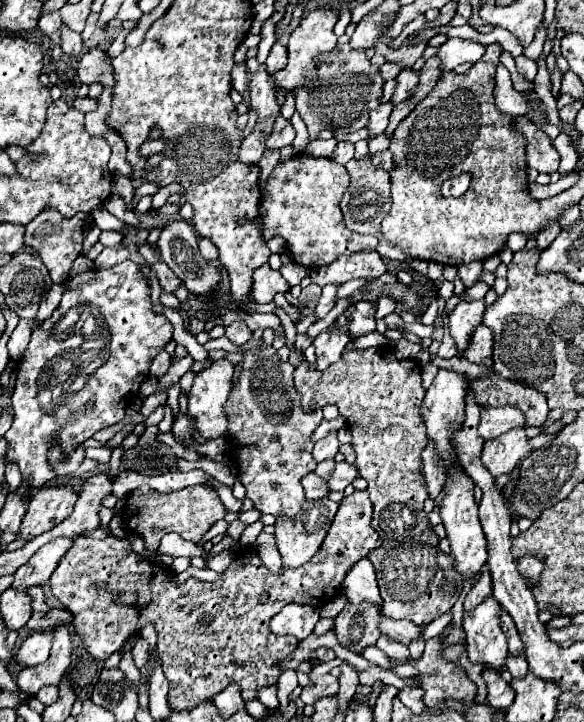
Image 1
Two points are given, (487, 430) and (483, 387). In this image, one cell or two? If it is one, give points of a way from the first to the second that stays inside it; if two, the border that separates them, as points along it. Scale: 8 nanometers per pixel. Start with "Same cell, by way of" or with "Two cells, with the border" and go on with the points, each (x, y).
Two cells, with the border (481, 407), (502, 407), (507, 405), (515, 406), (518, 410), (521, 410), (524, 413), (525, 427)

